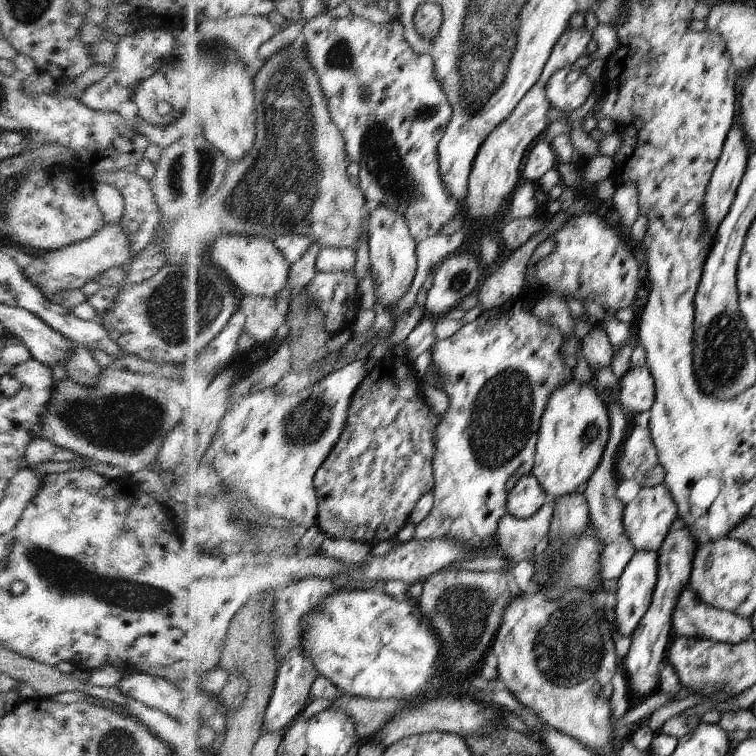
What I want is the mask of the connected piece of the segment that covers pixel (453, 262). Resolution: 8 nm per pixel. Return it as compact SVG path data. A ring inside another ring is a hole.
M450 254L433 270L433 286L428 291L426 308L434 320L442 320L450 310L456 308L466 297L470 297L477 289L478 278L482 273L483 266L480 261L475 260L472 254Z

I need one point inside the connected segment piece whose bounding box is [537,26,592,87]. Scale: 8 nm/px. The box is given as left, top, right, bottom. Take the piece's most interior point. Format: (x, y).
(572, 44)

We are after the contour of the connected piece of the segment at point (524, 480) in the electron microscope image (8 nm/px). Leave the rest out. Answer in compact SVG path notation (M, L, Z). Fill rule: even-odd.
M532 472L522 475L508 494L507 510L512 516L527 519L536 514L549 498Z

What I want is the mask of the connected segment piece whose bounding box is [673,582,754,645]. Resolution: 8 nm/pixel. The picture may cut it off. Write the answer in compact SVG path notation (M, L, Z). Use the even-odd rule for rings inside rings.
M689 582L677 602L673 616L676 638L710 639L721 643L738 644L750 640L754 634L752 620L744 615L717 609L699 600L697 594L689 588Z

